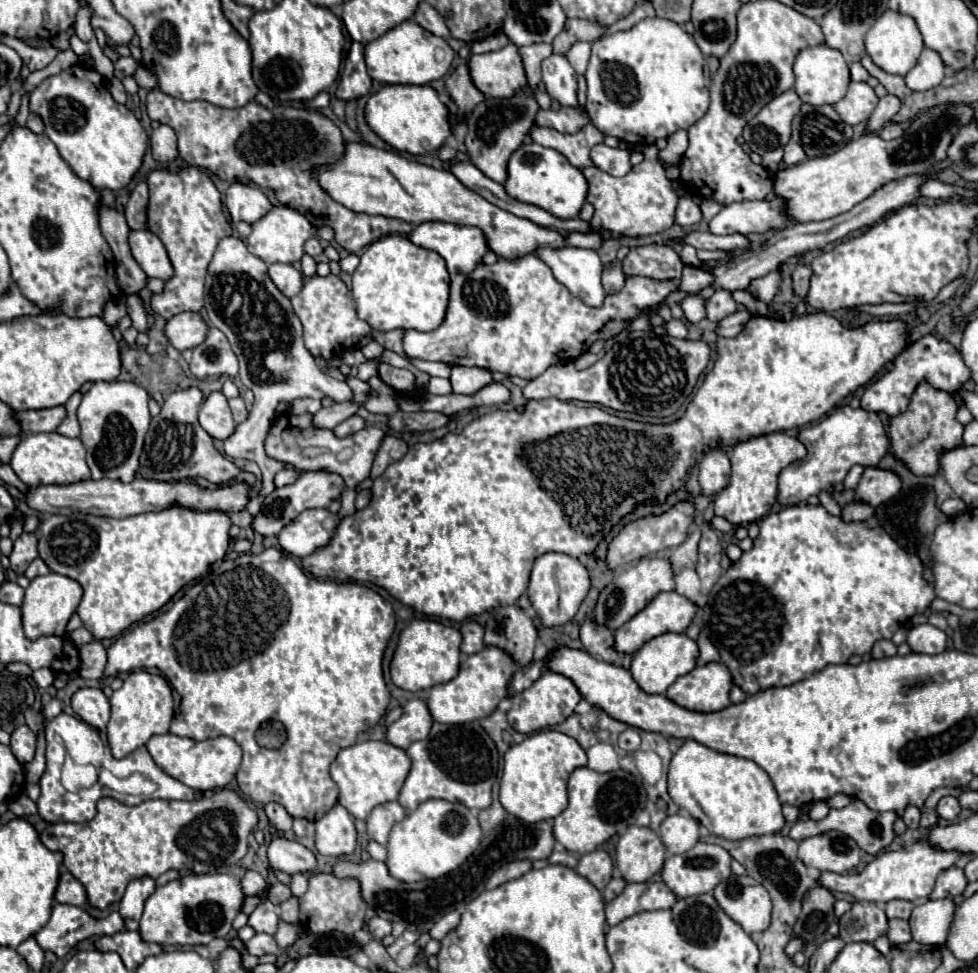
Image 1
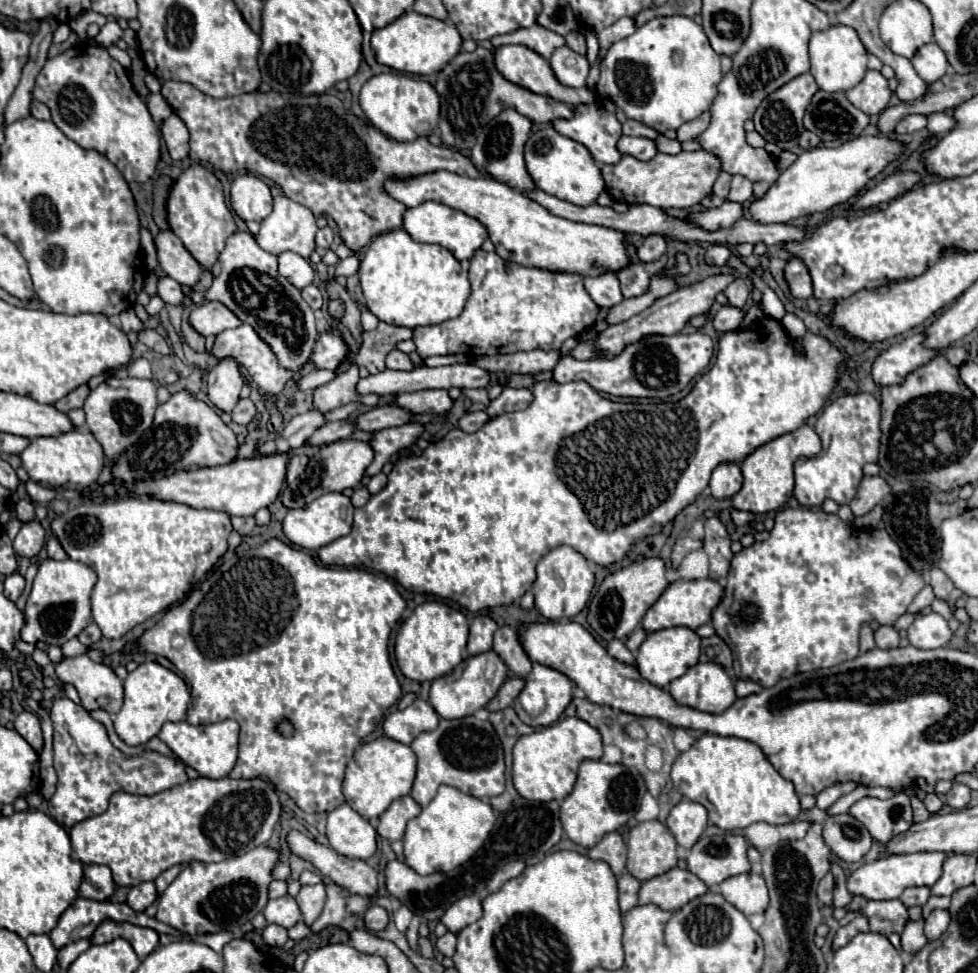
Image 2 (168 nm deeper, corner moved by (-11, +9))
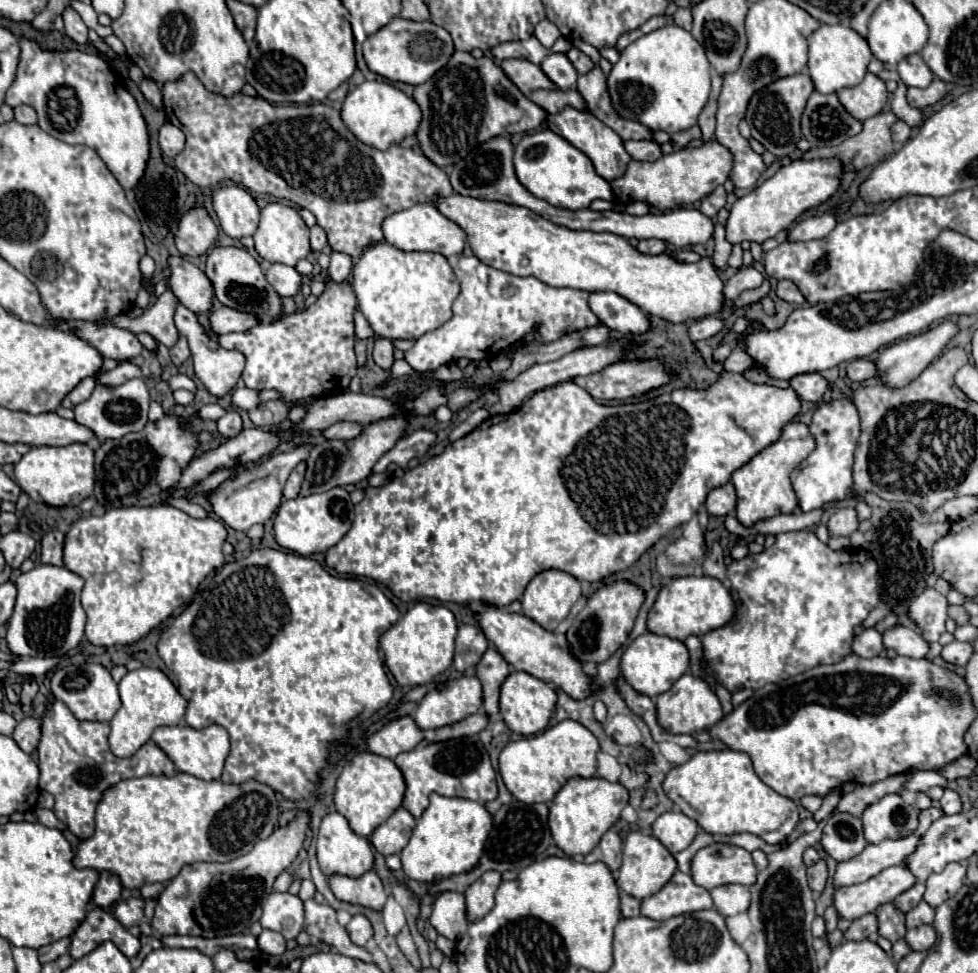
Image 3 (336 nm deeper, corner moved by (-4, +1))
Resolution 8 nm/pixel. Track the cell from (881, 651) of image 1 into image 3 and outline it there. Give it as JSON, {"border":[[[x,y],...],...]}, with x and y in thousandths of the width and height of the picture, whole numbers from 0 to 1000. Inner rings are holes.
{"border":[[[895,645],[882,647],[878,654],[872,656],[872,662],[870,662],[870,670],[880,676],[895,676],[899,674],[901,668],[903,668],[903,658]]]}

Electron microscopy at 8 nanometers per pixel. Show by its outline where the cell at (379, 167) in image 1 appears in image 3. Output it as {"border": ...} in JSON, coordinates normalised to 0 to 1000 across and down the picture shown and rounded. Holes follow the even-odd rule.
{"border":[[[461,199],[459,203],[451,203],[447,214],[453,222],[457,222],[467,232],[471,232],[471,236],[478,240],[475,243],[478,251],[486,259],[486,263],[498,273],[504,273],[508,277],[514,277],[527,284],[547,284],[561,294],[580,294],[580,296],[598,298],[598,300],[629,300],[645,308],[647,312],[651,312],[657,321],[666,325],[674,325],[688,333],[733,323],[741,314],[741,302],[739,302],[741,292],[731,280],[725,265],[717,265],[713,271],[704,271],[704,269],[692,267],[684,259],[678,259],[672,263],[655,261],[639,245],[627,238],[600,238],[600,236],[586,238],[553,224],[541,214],[522,212],[514,208],[496,208],[488,203]]]}

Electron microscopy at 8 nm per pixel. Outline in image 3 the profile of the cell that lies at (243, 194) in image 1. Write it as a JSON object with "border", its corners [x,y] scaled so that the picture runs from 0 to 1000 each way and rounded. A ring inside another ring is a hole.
{"border":[[[226,191],[218,197],[218,216],[224,232],[236,245],[259,243],[265,232],[265,212],[246,191]]]}

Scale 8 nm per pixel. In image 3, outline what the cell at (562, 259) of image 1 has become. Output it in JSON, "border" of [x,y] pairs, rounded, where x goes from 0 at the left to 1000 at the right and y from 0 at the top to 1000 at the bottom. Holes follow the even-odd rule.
{"border":[[[606,300],[602,304],[602,317],[619,335],[639,345],[660,343],[666,339],[664,325],[653,314],[629,300]]]}

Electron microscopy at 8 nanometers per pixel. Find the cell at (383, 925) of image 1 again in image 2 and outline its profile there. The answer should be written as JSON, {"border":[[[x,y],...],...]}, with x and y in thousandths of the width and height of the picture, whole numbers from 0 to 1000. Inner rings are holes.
{"border":[[[382,929],[382,931],[378,931],[378,935],[374,937],[372,948],[374,948],[374,954],[376,954],[376,956],[380,956],[380,958],[389,958],[389,956],[393,956],[393,954],[397,952],[399,941],[397,941],[395,933]]]}

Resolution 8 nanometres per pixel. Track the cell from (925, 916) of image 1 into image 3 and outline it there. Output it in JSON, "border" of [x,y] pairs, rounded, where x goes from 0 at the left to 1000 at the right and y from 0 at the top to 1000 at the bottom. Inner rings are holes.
{"border":[[[940,952],[940,954],[927,956],[925,966],[931,976],[950,976],[956,970],[956,956],[954,952]]]}

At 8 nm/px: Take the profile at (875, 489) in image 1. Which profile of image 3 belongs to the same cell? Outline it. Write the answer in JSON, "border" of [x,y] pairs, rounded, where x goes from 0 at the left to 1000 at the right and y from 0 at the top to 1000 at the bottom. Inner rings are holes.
{"border":[[[858,522],[846,534],[846,547],[852,553],[868,551],[876,543],[878,543],[878,534],[876,534],[876,528],[874,528],[872,522]]]}

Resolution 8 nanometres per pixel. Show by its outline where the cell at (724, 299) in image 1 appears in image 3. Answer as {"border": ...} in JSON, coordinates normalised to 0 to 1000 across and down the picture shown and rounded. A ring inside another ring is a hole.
{"border":[[[758,273],[741,292],[741,304],[745,308],[752,308],[760,298],[776,296],[780,290],[778,280],[774,280],[770,273]]]}

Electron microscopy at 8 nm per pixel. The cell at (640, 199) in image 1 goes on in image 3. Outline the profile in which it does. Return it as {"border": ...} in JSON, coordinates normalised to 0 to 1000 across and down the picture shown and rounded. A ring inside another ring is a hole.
{"border":[[[731,142],[719,144],[713,152],[696,152],[686,158],[678,158],[670,166],[651,166],[645,164],[639,181],[625,187],[629,208],[641,212],[645,208],[662,208],[672,216],[686,216],[694,212],[709,210],[723,199],[727,199],[733,191],[737,191],[749,173],[749,158],[745,152],[737,150]]]}

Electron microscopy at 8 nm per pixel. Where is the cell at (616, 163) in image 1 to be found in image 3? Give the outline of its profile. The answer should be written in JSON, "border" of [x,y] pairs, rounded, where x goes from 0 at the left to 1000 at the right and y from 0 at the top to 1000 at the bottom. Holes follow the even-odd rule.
{"border":[[[643,144],[639,146],[639,154],[645,158],[647,164],[655,164],[655,166],[668,166],[676,160],[676,150],[668,144]]]}

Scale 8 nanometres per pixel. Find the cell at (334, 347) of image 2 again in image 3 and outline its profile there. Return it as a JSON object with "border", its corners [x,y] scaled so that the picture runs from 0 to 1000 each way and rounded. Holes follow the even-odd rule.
{"border":[[[355,288],[351,290],[332,290],[330,302],[324,306],[322,312],[312,317],[310,321],[302,323],[289,323],[283,327],[283,331],[265,333],[253,341],[238,341],[238,343],[226,343],[224,354],[232,360],[246,360],[253,368],[251,374],[251,397],[259,401],[283,401],[289,405],[289,411],[296,415],[304,415],[312,409],[326,409],[334,407],[340,401],[349,397],[349,393],[355,393],[365,384],[365,370],[363,370],[363,333],[361,333],[361,321],[365,317],[365,306]]]}

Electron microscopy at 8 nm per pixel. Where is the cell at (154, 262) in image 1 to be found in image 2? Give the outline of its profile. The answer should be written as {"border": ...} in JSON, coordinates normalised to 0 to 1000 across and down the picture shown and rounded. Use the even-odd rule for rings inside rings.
{"border":[[[164,236],[157,243],[157,251],[162,261],[162,271],[168,277],[168,282],[172,282],[184,292],[198,296],[200,290],[204,288],[207,275],[188,255],[186,247],[176,236]]]}

